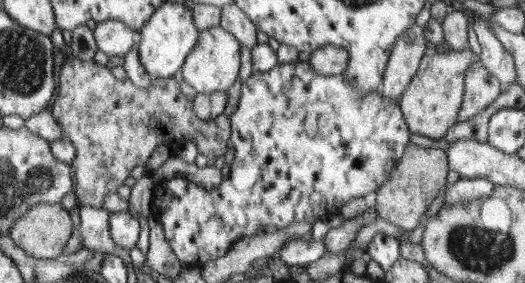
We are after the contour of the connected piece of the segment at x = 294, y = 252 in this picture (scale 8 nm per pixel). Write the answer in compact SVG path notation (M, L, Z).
M311 238L308 242L295 239L283 246L278 253L279 259L288 267L307 266L311 262L321 259L327 253L327 248L321 238L317 240Z

